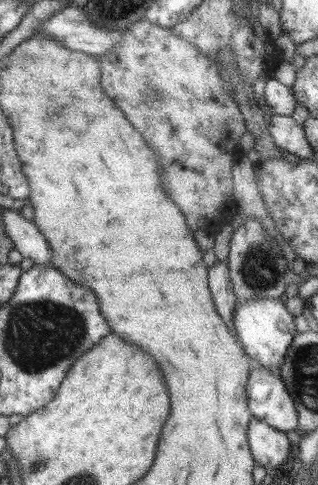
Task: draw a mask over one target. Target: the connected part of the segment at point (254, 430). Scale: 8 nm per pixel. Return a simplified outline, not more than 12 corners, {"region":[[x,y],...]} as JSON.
{"region":[[254,417],[247,437],[254,460],[276,469],[289,455],[287,434]]}

